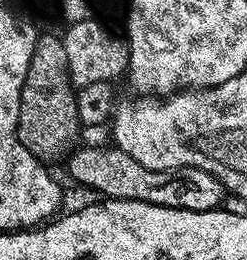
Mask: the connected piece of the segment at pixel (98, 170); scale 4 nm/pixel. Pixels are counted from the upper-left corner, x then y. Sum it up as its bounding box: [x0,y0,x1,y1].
[66,145,225,211]

